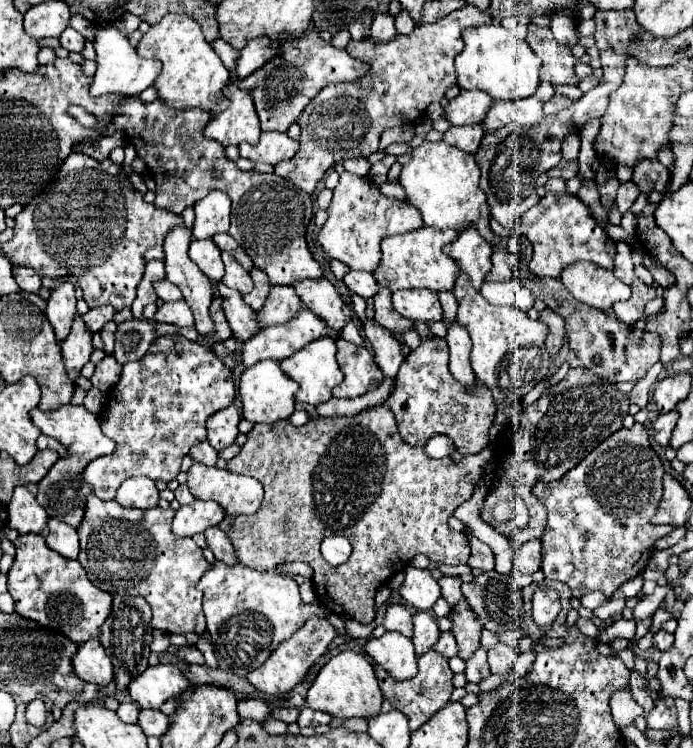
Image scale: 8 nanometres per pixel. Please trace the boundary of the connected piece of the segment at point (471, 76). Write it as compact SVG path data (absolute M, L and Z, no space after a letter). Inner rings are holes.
M479 26L463 32L465 48L455 58L457 86L463 90L483 90L493 100L523 100L539 88L541 60L533 54L525 40L517 40L505 26Z

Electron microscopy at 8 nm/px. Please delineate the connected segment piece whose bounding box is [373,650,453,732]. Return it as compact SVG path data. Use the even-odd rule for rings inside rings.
M433 650L425 652L419 658L419 672L413 680L397 682L381 666L377 666L377 664L373 664L373 666L375 666L379 688L385 696L385 700L389 700L395 710L403 712L409 718L409 730L411 732L419 730L435 712L439 712L449 702L449 696L453 692L453 672L449 668L449 662L447 662L447 658L443 658L441 654L437 654Z

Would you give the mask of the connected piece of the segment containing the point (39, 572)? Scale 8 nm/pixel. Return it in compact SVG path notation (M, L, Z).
M19 536L13 544L17 558L7 580L9 594L15 600L15 612L45 628L65 634L75 644L99 636L103 622L111 614L111 594L93 586L77 560L67 560L47 548L43 536Z

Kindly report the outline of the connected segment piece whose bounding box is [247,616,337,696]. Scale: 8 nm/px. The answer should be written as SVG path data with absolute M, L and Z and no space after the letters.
M313 616L307 620L305 626L301 626L289 640L285 640L285 644L281 644L273 656L269 656L269 660L255 668L253 672L249 672L247 680L263 694L269 696L277 696L277 694L285 694L289 690L293 690L297 686L297 682L307 674L307 670L319 660L319 656L327 650L327 646L331 644L331 640L337 636L335 626L327 620L327 618L319 618Z

